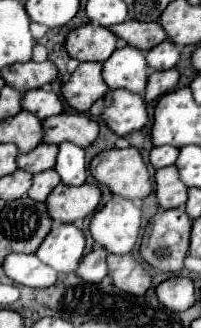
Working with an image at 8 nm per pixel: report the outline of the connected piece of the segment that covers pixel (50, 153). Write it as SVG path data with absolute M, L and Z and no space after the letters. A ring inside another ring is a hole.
M42 142L32 152L18 156L18 168L26 170L30 174L38 174L38 172L50 170L50 168L54 168L56 154L58 154L58 146Z

